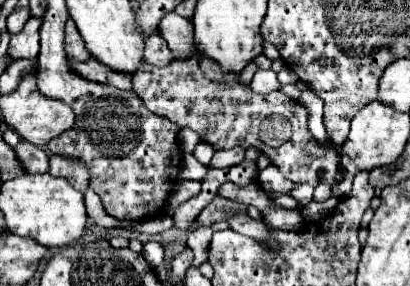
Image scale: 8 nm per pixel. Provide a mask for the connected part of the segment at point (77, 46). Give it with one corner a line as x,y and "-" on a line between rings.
69,18
65,25
64,49
67,58
71,61
83,62
89,60
89,51
85,49
85,43
75,27
73,19

